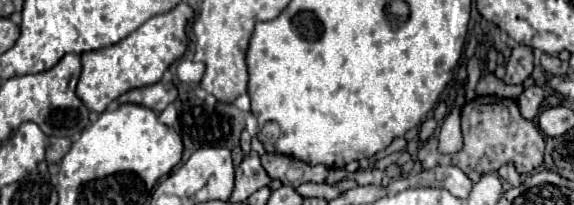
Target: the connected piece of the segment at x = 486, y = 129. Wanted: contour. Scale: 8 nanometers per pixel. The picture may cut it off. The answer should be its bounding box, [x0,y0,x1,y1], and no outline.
[418,99,544,183]

